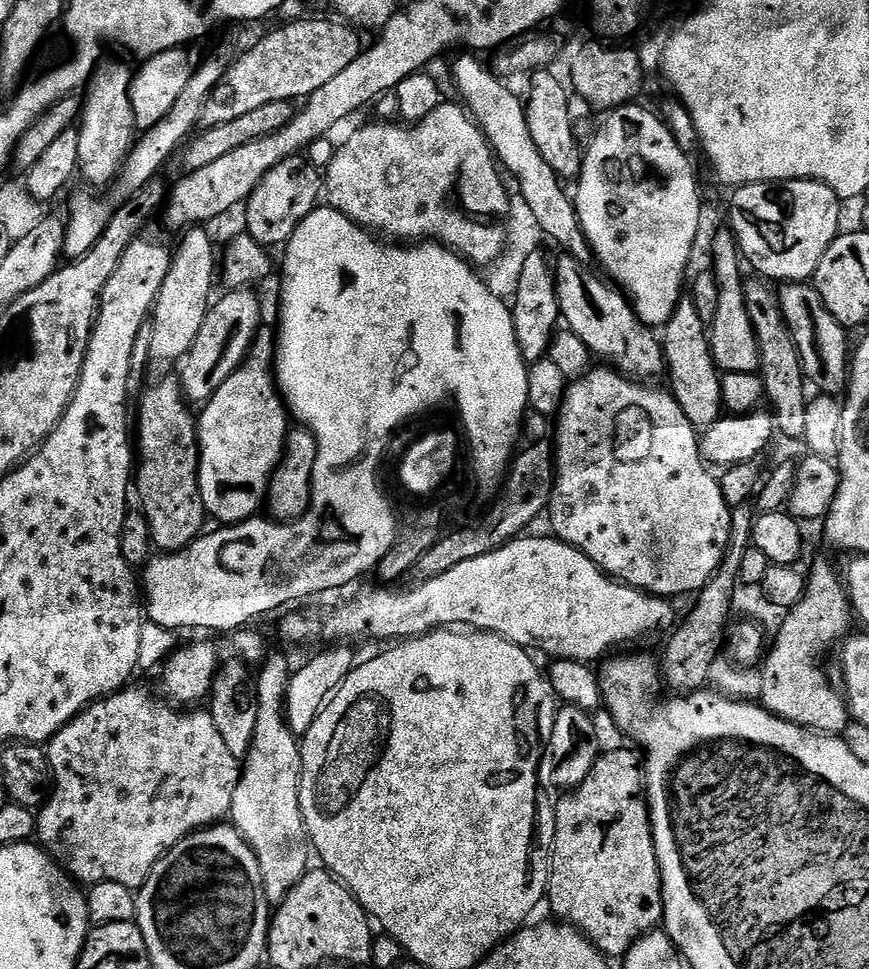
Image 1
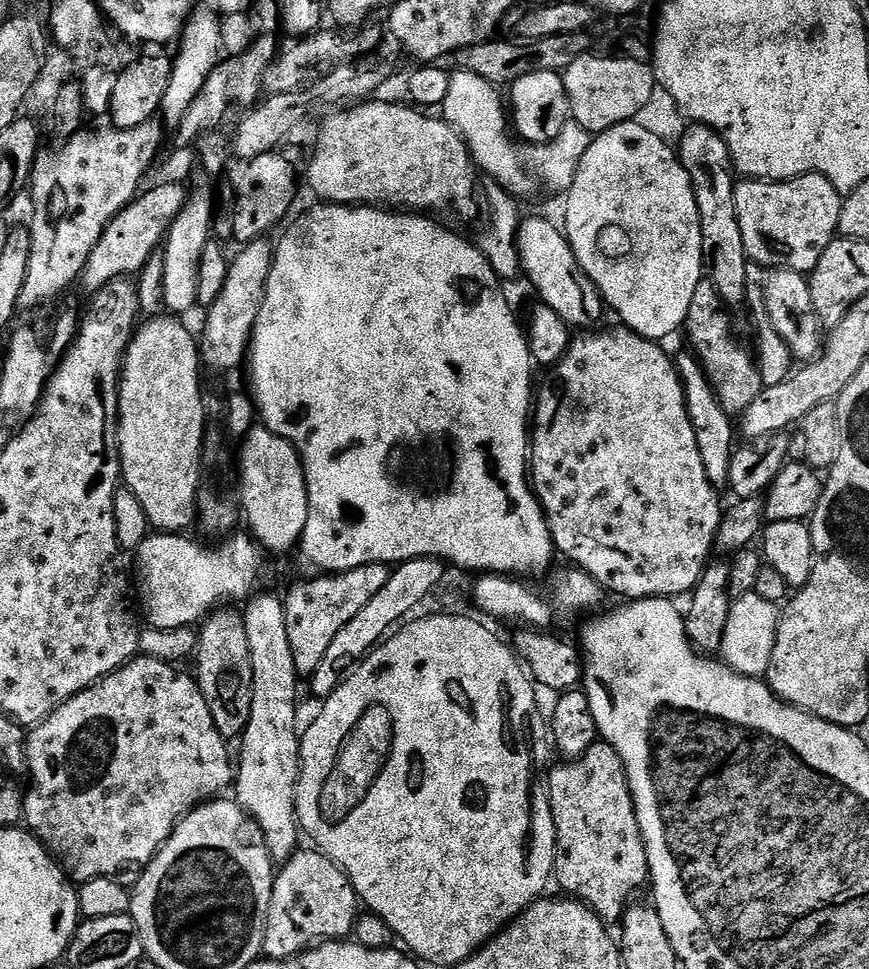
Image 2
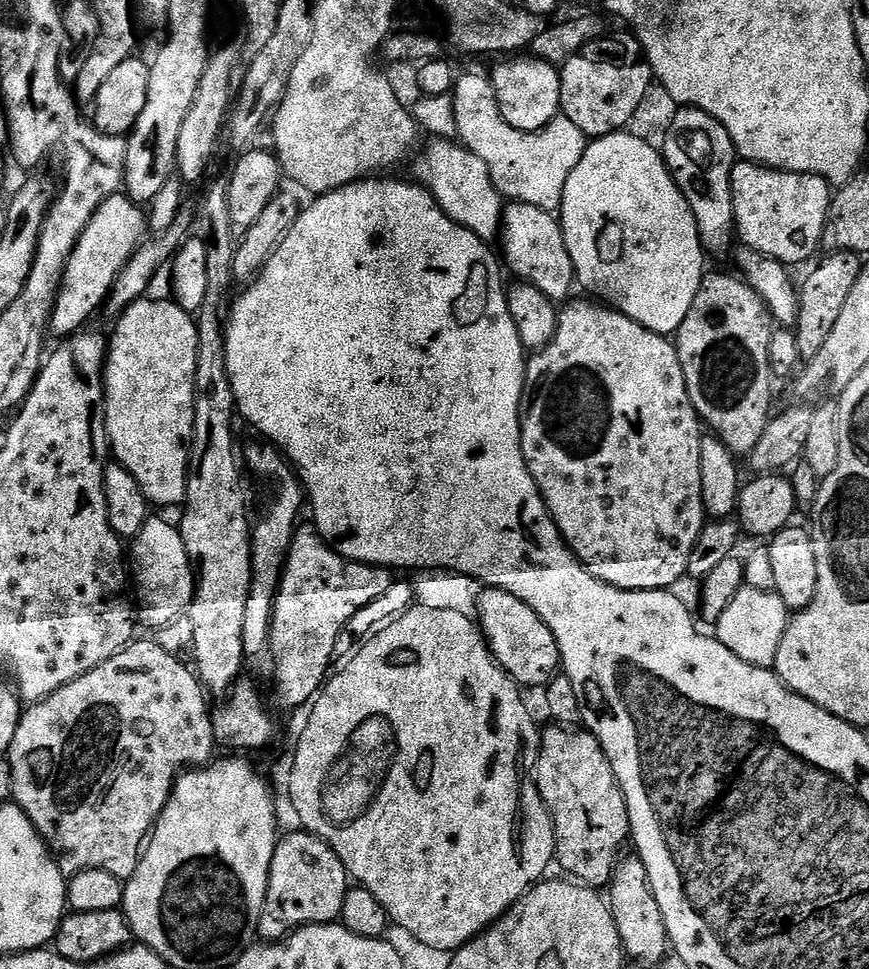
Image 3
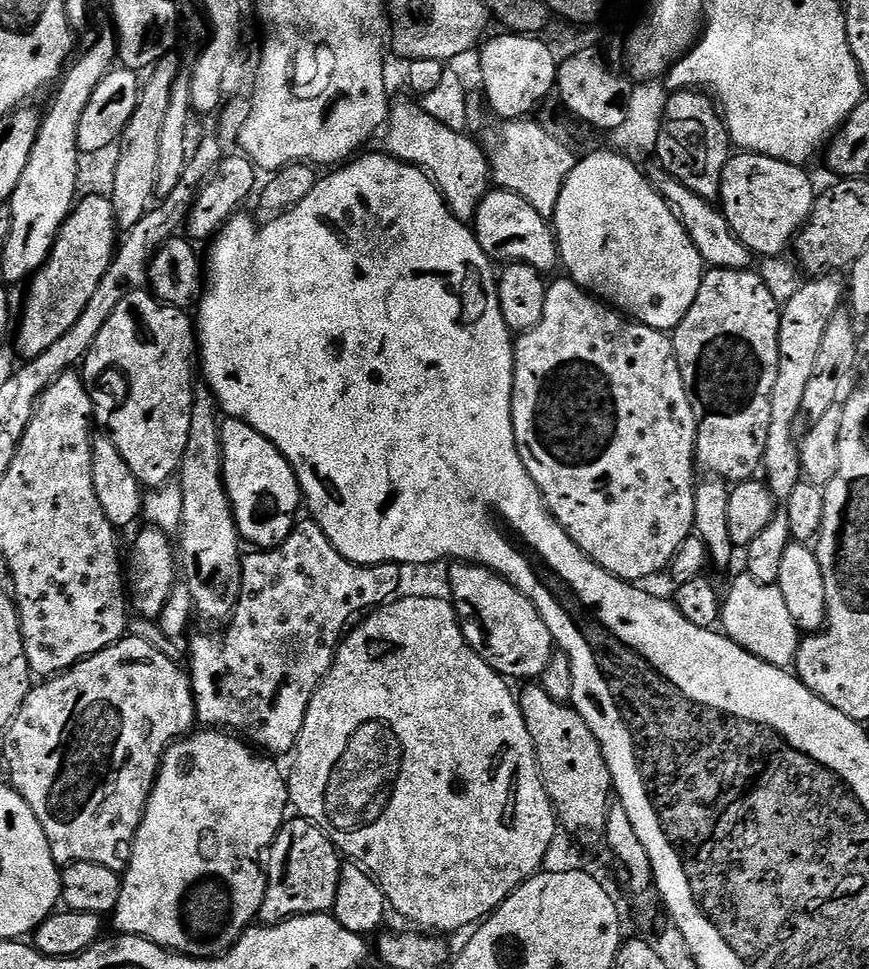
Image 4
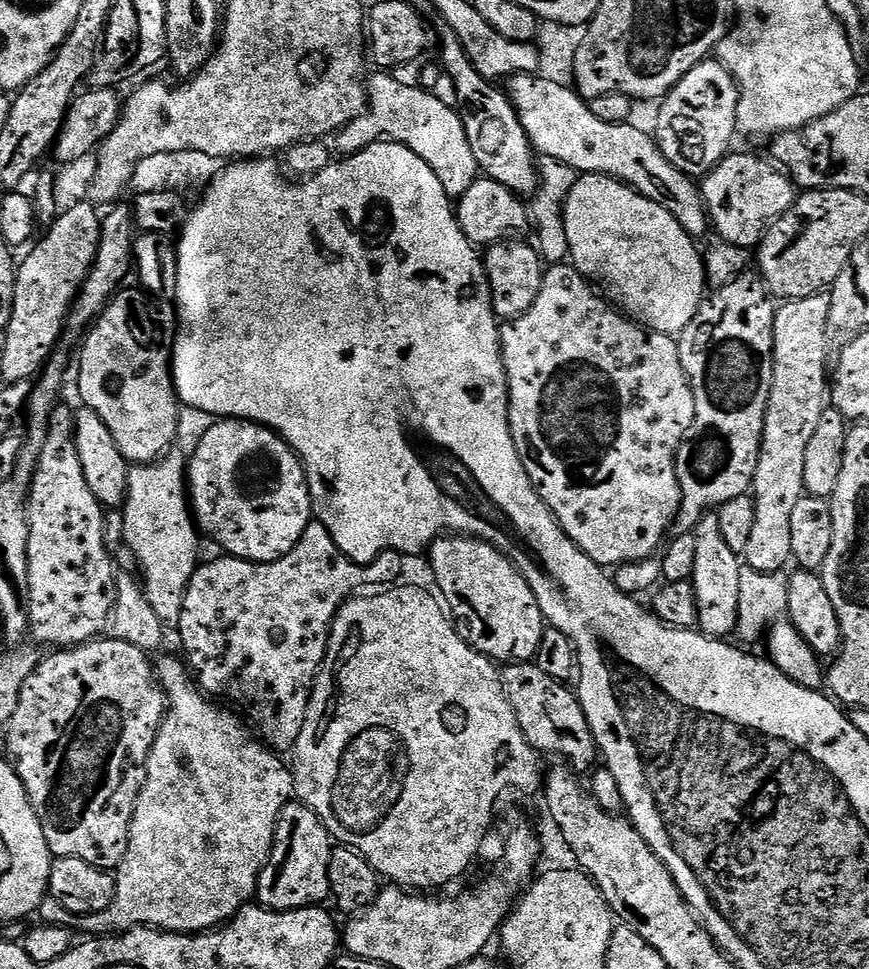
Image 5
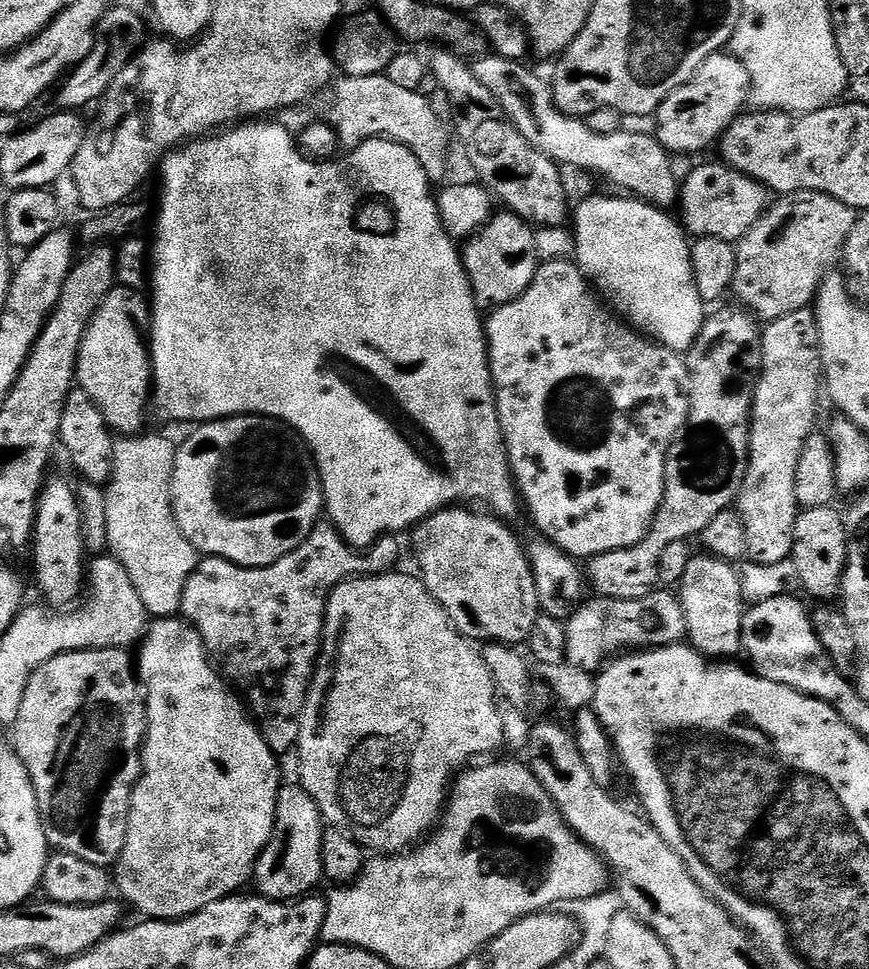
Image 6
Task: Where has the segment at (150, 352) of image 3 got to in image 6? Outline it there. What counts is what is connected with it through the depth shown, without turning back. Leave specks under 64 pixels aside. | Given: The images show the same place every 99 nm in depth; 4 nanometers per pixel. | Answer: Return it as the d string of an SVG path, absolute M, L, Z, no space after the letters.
M114 286L110 290L110 294L106 294L106 298L102 302L102 306L98 306L98 310L94 314L94 318L90 322L90 326L86 330L86 334L82 338L82 346L78 350L78 362L76 363L76 378L75 383L84 393L91 398L92 401L102 410L102 418L106 418L109 428L113 433L123 434L124 436L134 436L145 431L144 423L148 420L148 404L150 408L150 397L154 392L152 382L152 357L150 355L150 344L146 339L146 333L150 328L150 304L146 299L143 291L135 288L121 288Z

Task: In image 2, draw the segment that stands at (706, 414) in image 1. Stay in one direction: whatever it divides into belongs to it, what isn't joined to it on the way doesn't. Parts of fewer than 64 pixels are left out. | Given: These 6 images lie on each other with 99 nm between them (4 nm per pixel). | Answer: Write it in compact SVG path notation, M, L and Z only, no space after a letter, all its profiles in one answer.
M685 350L680 357L677 355L674 363L680 373L680 381L684 384L684 401L688 403L688 417L694 426L694 438L698 442L698 454L702 454L702 467L706 470L706 478L713 488L723 489L730 478L730 462L737 443L736 432L732 429L733 417L722 410L704 368L691 351Z

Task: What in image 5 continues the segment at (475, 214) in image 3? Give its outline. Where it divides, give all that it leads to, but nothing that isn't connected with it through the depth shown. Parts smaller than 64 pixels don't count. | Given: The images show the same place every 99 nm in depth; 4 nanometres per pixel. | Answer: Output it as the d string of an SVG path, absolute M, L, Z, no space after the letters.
M388 72L375 73L376 76L369 79L368 83L368 107L365 109L365 114L354 119L345 128L341 128L335 135L335 149L341 155L352 155L360 153L362 149L369 148L371 145L381 142L389 142L403 144L410 150L414 150L414 154L418 154L427 165L434 170L438 180L442 184L442 188L446 190L447 196L453 200L460 198L478 178L479 169L470 142L467 140L465 126L462 122L462 117L455 107L445 105L438 100L433 91L426 91L419 85L412 86L392 77Z

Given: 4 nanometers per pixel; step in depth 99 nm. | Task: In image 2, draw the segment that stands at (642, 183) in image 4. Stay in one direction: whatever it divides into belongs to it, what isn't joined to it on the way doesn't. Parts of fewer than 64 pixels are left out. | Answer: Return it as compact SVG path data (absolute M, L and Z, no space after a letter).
M635 119L628 120L624 124L614 125L612 129L601 132L591 141L589 149L586 150L577 168L577 174L573 178L572 188L566 193L568 199L568 213L564 216L563 231L566 233L570 246L574 250L574 258L578 258L578 266L594 282L594 286L600 292L605 305L616 311L619 323L630 332L636 332L642 338L664 342L667 336L672 336L676 331L685 327L690 302L694 298L694 290L702 283L706 276L704 266L704 251L702 250L702 226L698 218L698 202L694 198L694 186L690 182L690 174L682 166L677 149L667 144L653 134L645 125Z

